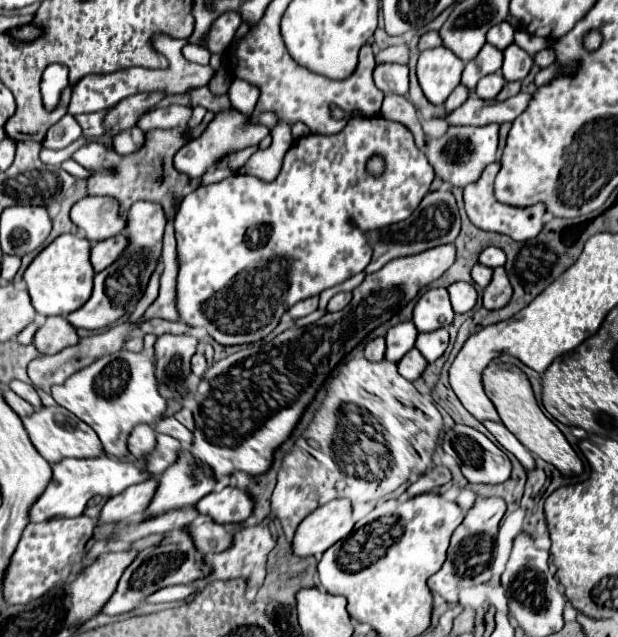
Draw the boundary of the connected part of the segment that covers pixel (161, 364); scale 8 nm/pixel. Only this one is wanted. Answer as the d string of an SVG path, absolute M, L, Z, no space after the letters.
M161 335L155 343L155 379L167 403L183 401L191 391L191 357L197 339L193 335Z

